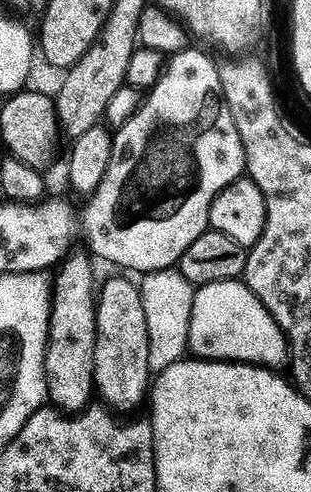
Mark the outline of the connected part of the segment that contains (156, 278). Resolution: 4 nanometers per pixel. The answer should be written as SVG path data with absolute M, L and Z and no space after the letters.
M175 268L148 274L139 285L147 319L151 370L154 375L159 375L172 369L173 365L182 361L188 353L191 308L194 307L197 288Z

